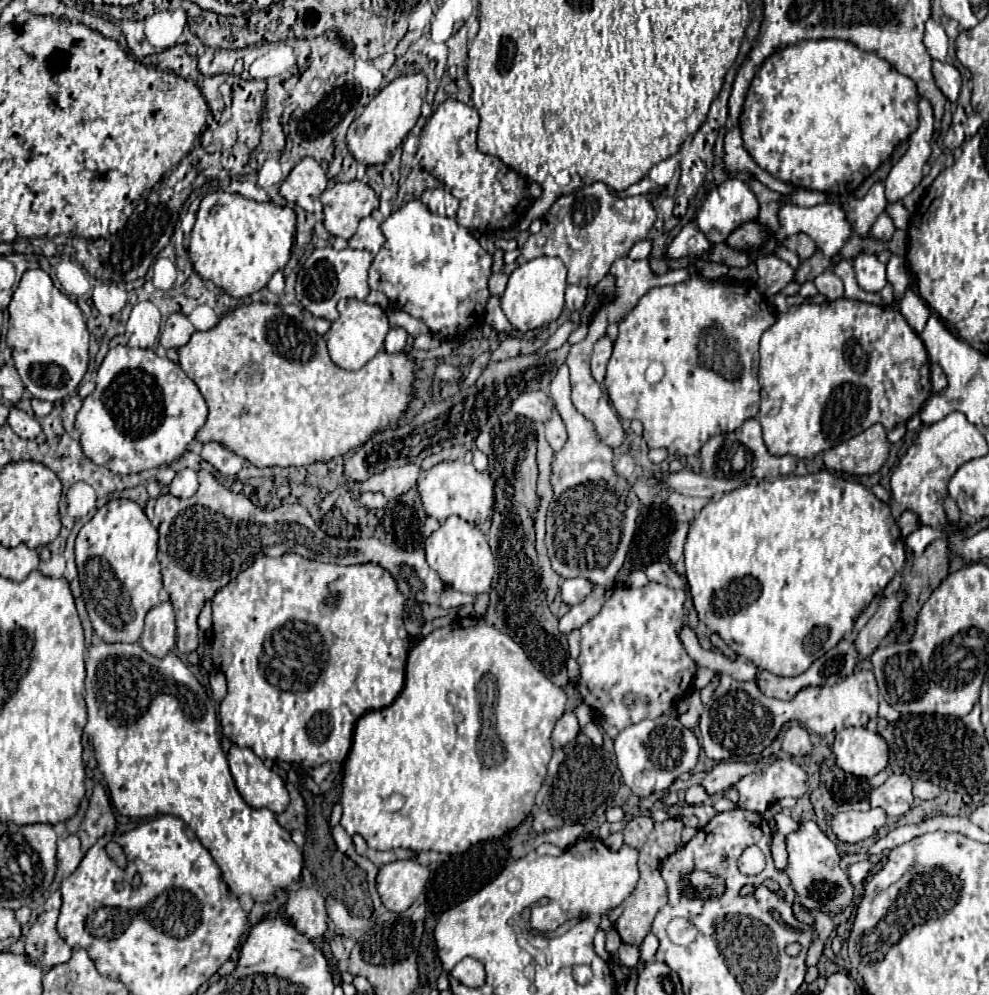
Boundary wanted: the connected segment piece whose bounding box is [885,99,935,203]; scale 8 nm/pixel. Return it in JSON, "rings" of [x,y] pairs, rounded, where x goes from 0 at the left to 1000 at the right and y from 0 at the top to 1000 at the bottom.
{"rings":[[[937,99],[929,102],[929,128],[919,138],[919,150],[899,172],[895,180],[895,196],[899,204],[917,198],[933,178],[933,166],[941,156],[941,138],[945,132],[943,110]]]}

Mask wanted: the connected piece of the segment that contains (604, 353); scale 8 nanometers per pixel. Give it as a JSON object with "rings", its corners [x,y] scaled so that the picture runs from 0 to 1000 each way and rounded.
{"rings":[[[616,337],[608,339],[604,345],[602,345],[602,351],[600,351],[600,359],[598,359],[598,377],[604,385],[610,385],[610,379],[612,379],[612,367],[618,359],[618,353],[620,353],[620,343]]]}

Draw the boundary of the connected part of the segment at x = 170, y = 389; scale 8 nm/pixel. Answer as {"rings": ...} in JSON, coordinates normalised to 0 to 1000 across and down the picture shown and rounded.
{"rings":[[[120,347],[106,357],[98,373],[96,393],[84,401],[76,429],[82,435],[84,455],[96,467],[130,477],[171,467],[183,459],[207,421],[205,397],[179,365],[159,359],[155,351]]]}

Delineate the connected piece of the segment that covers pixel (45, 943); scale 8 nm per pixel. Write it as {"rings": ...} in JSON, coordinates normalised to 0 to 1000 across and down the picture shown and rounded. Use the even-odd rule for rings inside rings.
{"rings":[[[46,916],[37,922],[37,926],[31,930],[27,942],[25,942],[25,958],[41,970],[43,976],[66,968],[72,964],[72,952],[60,942],[56,930],[58,930],[60,916]]]}

